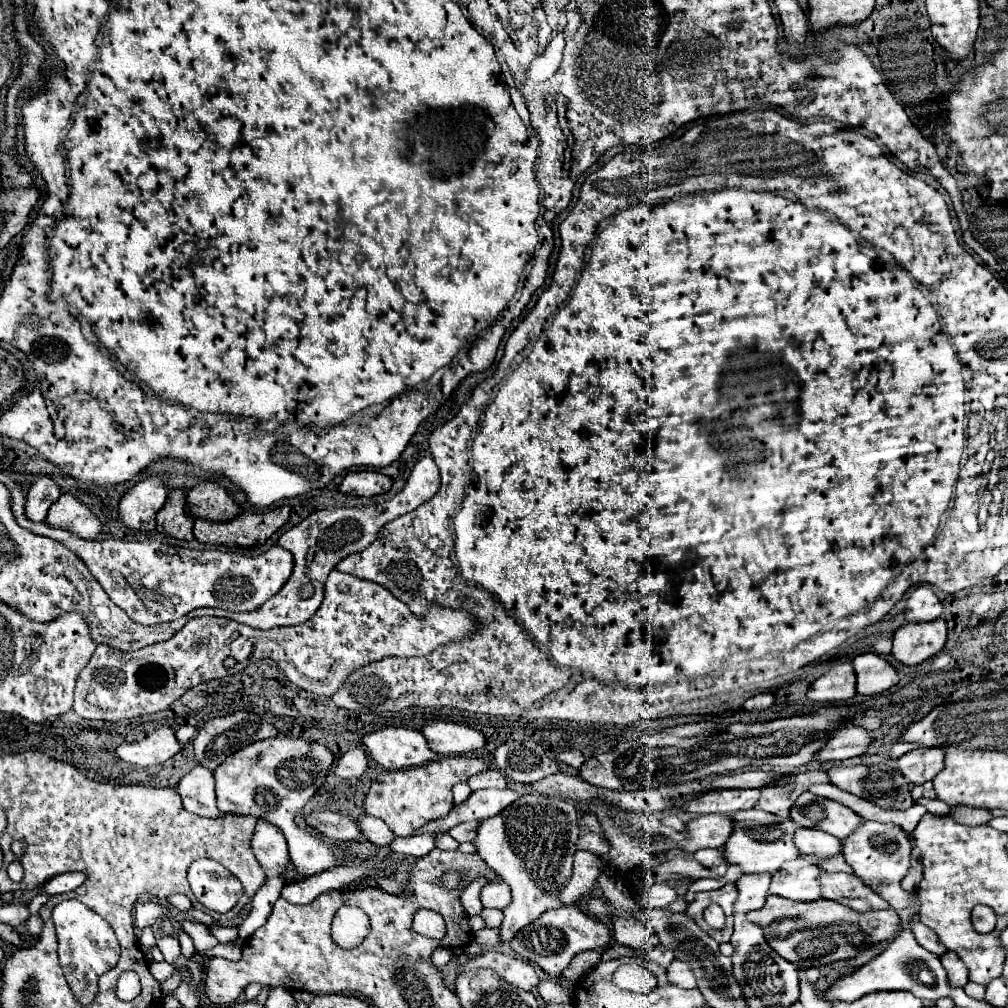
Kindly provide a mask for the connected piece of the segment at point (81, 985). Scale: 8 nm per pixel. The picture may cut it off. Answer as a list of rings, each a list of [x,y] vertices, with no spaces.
[[[62,901],[52,913],[58,935],[58,959],[64,977],[82,1007],[88,1007],[98,993],[98,977],[108,971],[108,923],[80,901]]]

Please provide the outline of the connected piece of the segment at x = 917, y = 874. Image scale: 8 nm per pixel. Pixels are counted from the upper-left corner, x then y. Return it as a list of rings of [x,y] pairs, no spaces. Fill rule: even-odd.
[[[912,849],[912,867],[908,869],[908,873],[906,873],[906,877],[902,879],[902,887],[906,889],[906,891],[916,891],[916,885],[918,885],[918,881],[920,881],[920,877],[922,877],[922,869],[920,869],[920,855],[918,855],[918,851],[916,849]]]

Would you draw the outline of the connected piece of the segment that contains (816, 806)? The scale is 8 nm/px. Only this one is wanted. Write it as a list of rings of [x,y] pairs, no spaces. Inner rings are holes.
[[[802,793],[790,811],[792,821],[812,827],[812,829],[822,829],[838,839],[848,837],[864,819],[856,815],[852,809],[844,807],[842,803],[818,797],[814,793]]]

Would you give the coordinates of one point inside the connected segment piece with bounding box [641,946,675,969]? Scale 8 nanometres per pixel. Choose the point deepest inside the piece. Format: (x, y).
(660, 955)

